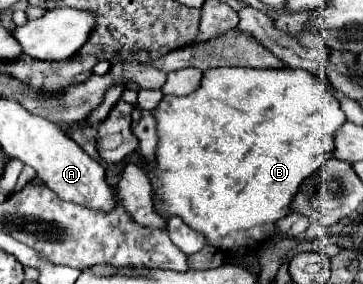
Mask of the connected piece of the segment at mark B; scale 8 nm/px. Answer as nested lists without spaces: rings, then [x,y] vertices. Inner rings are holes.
[[[211,68],[203,74],[201,86],[187,96],[165,96],[161,104],[151,112],[157,120],[157,150],[155,162],[149,164],[145,158],[137,162],[151,180],[153,206],[163,216],[179,216],[187,226],[201,232],[207,244],[221,252],[233,252],[237,256],[253,254],[269,236],[275,236],[275,222],[291,212],[291,202],[305,178],[309,178],[323,162],[333,158],[333,134],[343,126],[345,114],[339,108],[339,100],[327,92],[327,84],[315,74],[305,70],[257,70],[257,68]]]

